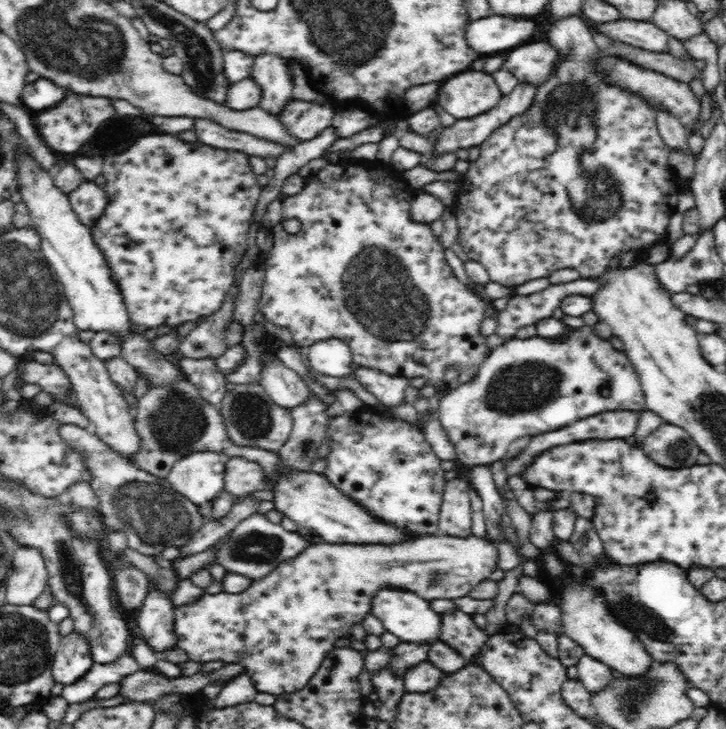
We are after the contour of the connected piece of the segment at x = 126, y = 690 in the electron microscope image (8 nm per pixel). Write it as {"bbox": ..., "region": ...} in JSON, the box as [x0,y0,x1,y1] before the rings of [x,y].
{"bbox":[117,673,178,703],"region":[[[152,673],[122,677],[117,695],[128,703],[153,702],[165,694],[177,691],[178,679],[164,678]]]}

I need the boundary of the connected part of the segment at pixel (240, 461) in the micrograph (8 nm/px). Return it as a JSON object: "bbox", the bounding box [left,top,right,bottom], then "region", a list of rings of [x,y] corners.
{"bbox":[224,457,264,497],"region":[[[230,457],[224,470],[224,486],[235,497],[244,497],[254,490],[263,490],[264,467],[247,457]]]}

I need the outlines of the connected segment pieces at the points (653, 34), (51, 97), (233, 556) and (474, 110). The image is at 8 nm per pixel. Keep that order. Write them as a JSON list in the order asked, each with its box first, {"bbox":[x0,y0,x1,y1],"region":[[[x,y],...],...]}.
[{"bbox":[595,19,669,53],"region":[[[621,19],[595,25],[597,25],[600,33],[604,33],[613,41],[622,41],[657,53],[666,53],[669,50],[668,34],[651,22]]]},{"bbox":[23,78,64,112],"region":[[[46,78],[26,84],[23,88],[23,104],[27,109],[39,112],[56,106],[64,98],[64,90]]]},{"bbox":[210,513,310,580],"region":[[[255,513],[253,516],[241,520],[236,525],[236,528],[228,533],[226,538],[218,540],[218,543],[214,546],[217,549],[216,560],[210,564],[222,564],[228,573],[244,575],[252,580],[260,579],[261,577],[266,576],[269,572],[272,572],[272,569],[275,569],[277,564],[280,564],[281,561],[298,556],[309,544],[310,543],[300,535],[300,533],[288,531],[282,528],[282,525],[272,523],[266,518],[266,516],[260,513]]]},{"bbox":[438,72,503,119],"region":[[[462,72],[446,80],[438,92],[438,104],[457,119],[491,111],[503,98],[495,77],[486,72]]]}]

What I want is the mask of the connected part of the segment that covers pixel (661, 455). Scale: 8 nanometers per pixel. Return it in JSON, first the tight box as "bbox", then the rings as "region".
{"bbox":[640,423,701,468],"region":[[[665,423],[641,443],[640,448],[656,463],[666,468],[693,467],[701,449],[678,426]]]}

